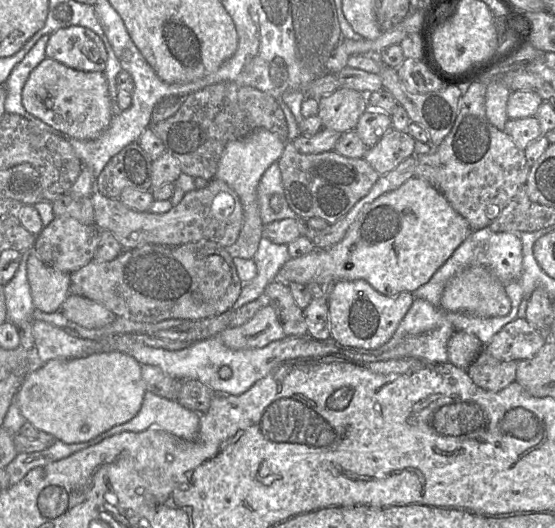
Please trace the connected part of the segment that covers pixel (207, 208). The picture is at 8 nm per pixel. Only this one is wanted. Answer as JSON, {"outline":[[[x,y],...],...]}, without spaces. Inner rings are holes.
{"outline":[[[213,178],[203,188],[187,192],[181,202],[165,213],[139,212],[124,205],[119,198],[112,199],[93,191],[90,196],[94,208],[94,224],[100,230],[110,231],[124,249],[146,244],[179,246],[199,240],[210,240],[231,247],[240,234],[244,210],[238,194],[223,180]]]}

